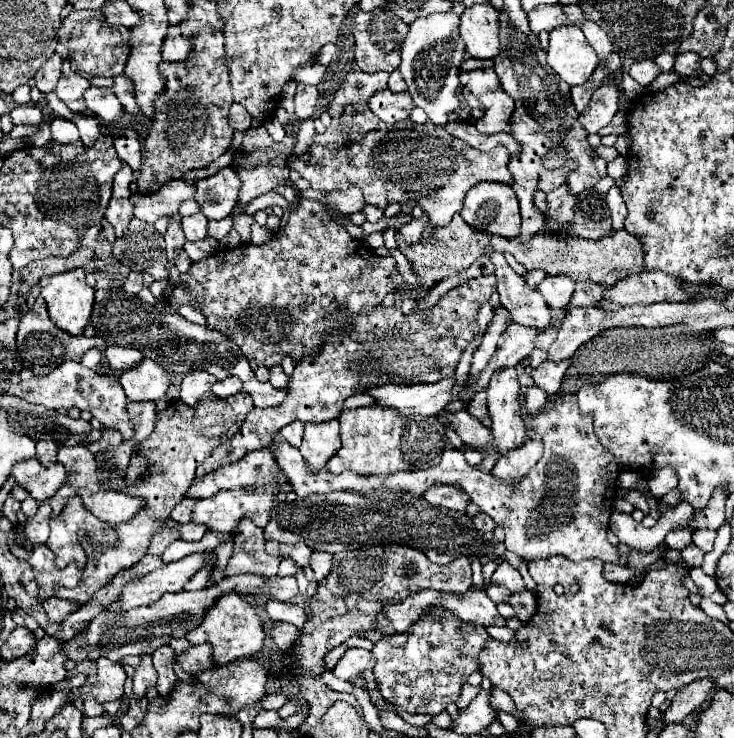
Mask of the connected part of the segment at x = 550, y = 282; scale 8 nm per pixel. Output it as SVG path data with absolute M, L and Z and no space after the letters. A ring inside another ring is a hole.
M545 277L537 287L535 287L547 301L551 309L565 309L571 303L575 283L569 277Z

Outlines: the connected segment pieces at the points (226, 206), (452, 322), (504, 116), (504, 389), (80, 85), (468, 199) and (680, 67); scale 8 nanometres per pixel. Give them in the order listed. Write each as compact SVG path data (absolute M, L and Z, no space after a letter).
M231 167L219 169L213 177L197 181L197 193L193 199L199 205L199 211L209 219L225 219L235 203L241 181Z
M481 275L479 285L459 285L443 295L443 299L427 309L401 315L397 305L377 307L371 313L361 313L353 317L355 329L343 331L341 327L325 333L325 345L317 357L305 357L297 363L289 385L289 393L283 405L273 409L255 407L239 433L217 447L221 453L213 453L196 470L196 479L200 479L221 467L223 463L233 463L245 457L249 451L265 449L271 439L289 423L323 423L339 417L339 411L347 397L361 393L369 387L385 383L437 383L451 377L457 369L457 363L467 349L467 345L477 335L477 311L485 305L495 293L495 275Z
M477 69L477 71L463 71L459 75L461 85L469 87L469 91L483 103L487 109L481 119L475 121L475 127L483 135L503 133L509 129L509 119L513 115L513 101L501 89L497 81L497 73L493 69Z
M515 367L501 369L493 375L489 389L487 389L487 407L489 407L489 417L493 421L491 433L493 433L493 453L483 453L483 465L479 467L485 473L491 473L493 465L501 457L501 453L517 449L525 443L525 433L527 427L521 419L521 401L519 401L519 381L517 381L517 371Z
M63 61L63 73L59 79L59 85L55 89L57 97L73 111L73 113L83 113L85 111L85 101L83 101L83 93L85 89L91 87L91 81L81 77L79 73L75 73L69 65L69 61Z
M477 183L465 195L461 217L479 231L507 239L517 237L521 229L517 197L505 183Z
M687 51L687 53L681 53L677 55L677 61L675 61L675 71L681 75L681 77L701 77L703 75L703 69L699 65L701 57L693 51Z

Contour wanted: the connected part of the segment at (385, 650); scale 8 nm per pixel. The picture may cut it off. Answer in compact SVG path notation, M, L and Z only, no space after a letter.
M447 611L441 615L443 619L439 621L425 617L405 633L383 637L373 647L373 657L377 659L373 675L381 695L411 715L437 715L445 711L447 703L457 703L461 685L479 669L479 653L489 639L485 629L457 621Z

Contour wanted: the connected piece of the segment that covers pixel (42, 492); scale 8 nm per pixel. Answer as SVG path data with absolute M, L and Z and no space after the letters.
M25 459L13 465L11 475L15 483L29 491L29 495L37 501L47 501L55 495L55 491L65 483L67 471L63 465L53 463L45 469L37 459Z

